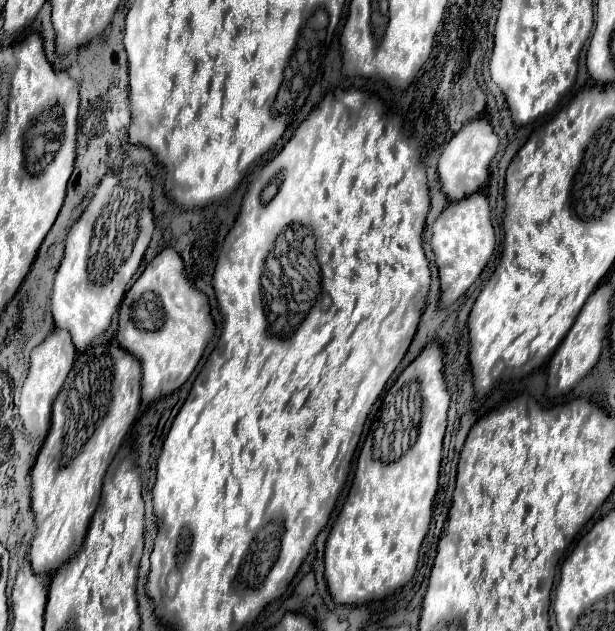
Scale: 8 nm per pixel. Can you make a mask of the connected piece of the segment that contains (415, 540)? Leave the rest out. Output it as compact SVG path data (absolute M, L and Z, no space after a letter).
M428 344L420 356L414 360L416 380L420 382L420 396L422 396L422 420L420 420L420 434L412 450L408 450L400 460L392 464L382 462L368 462L364 470L356 470L354 482L344 502L326 542L326 582L334 602L338 604L366 604L372 600L382 600L408 584L416 572L418 552L422 540L428 532L430 518L432 518L432 502L438 490L438 474L440 474L440 460L442 460L442 438L446 430L446 414L450 404L450 394L446 390L444 374L444 354L438 344Z

